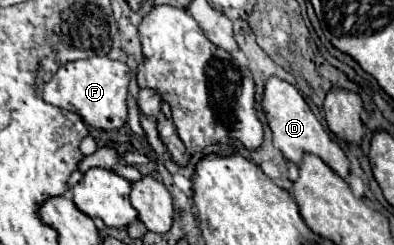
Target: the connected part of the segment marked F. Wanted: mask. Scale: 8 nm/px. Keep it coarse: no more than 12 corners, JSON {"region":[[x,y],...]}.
{"region":[[104,57],[70,61],[44,99],[114,131],[126,123],[130,69]]}

